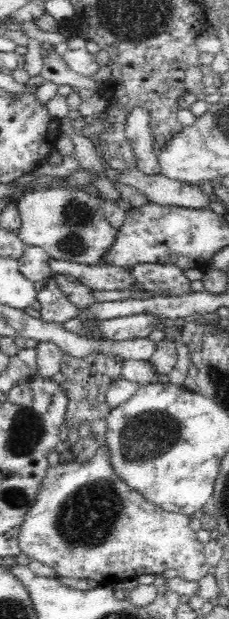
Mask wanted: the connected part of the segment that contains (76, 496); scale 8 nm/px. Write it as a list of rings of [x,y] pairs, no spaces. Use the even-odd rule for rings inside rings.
[[[102,444],[95,454],[85,462],[50,466],[34,504],[26,512],[18,537],[19,549],[31,560],[54,569],[56,576],[66,578],[90,578],[100,584],[119,586],[124,578],[141,574],[160,576],[164,570],[177,570],[177,576],[184,580],[199,580],[208,574],[209,565],[203,553],[203,544],[190,528],[186,514],[171,513],[147,501],[134,491],[114,472],[110,461],[110,447]]]

